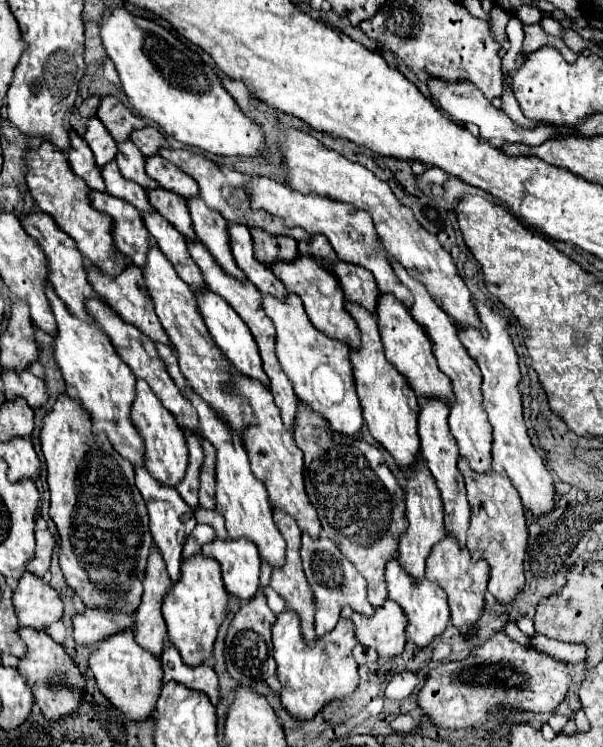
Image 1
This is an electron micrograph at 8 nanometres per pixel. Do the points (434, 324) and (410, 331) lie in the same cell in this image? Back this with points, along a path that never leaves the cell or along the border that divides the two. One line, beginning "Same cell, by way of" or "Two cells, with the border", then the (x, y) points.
Two cells, with the border (409, 309), (415, 321), (427, 332), (432, 343), (433, 355), (435, 355), (441, 371), (446, 373), (448, 377)

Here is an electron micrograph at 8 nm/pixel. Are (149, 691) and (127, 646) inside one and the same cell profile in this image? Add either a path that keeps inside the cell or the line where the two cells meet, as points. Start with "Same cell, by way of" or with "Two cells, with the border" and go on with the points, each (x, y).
Same cell, by way of (142, 678), (136, 657)

